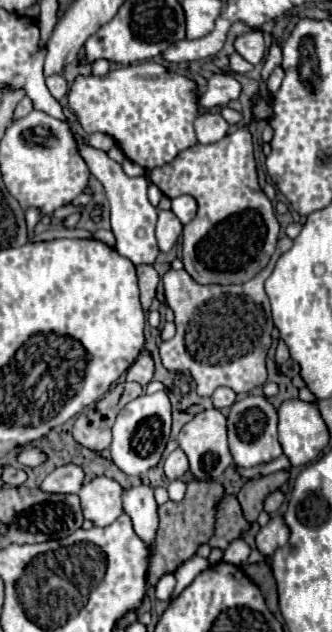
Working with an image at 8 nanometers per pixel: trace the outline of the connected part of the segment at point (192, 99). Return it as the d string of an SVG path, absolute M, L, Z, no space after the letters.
M141 62L133 66L115 68L105 76L79 76L69 90L69 108L75 112L81 128L87 134L103 132L111 136L123 150L127 160L143 166L145 170L165 166L167 162L173 162L183 150L197 144L193 128L193 122L199 116L197 84L181 74L169 72L157 62Z

